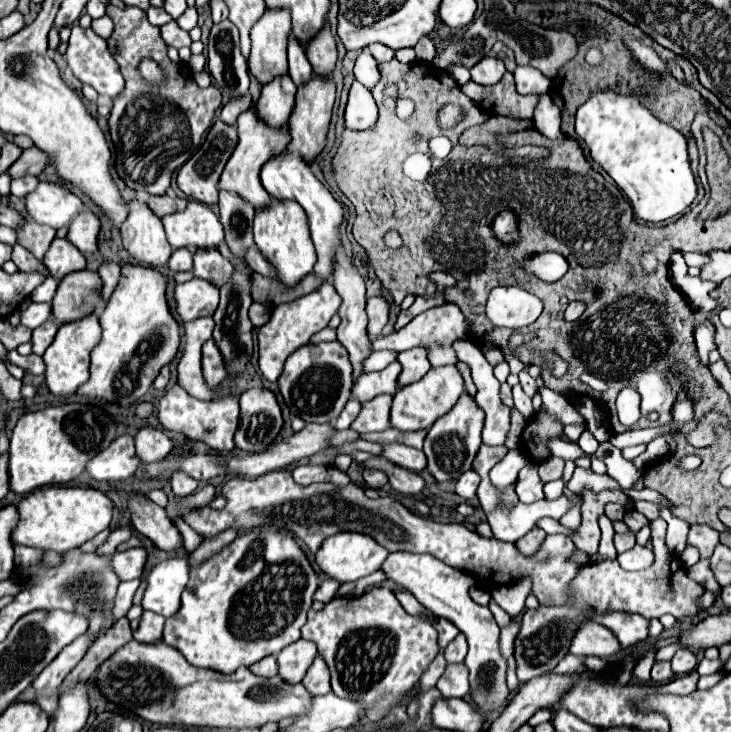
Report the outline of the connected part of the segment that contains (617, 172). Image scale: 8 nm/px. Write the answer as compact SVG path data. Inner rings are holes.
M610 90L592 94L576 112L576 134L588 146L590 158L624 190L636 218L646 222L674 218L696 198L686 138L670 126L660 126L636 98Z

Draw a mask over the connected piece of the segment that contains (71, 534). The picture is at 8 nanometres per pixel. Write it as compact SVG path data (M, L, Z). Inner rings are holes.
M46 486L46 488L36 488L34 492L26 494L20 504L18 504L18 514L20 514L20 522L12 532L12 542L22 544L22 546L32 546L32 548L40 548L40 550L54 550L58 554L68 552L72 548L82 546L84 542L92 540L96 534L100 534L102 530L106 530L110 526L112 514L114 514L114 506L112 502L106 498L104 492L94 490L94 488L80 488L80 486Z

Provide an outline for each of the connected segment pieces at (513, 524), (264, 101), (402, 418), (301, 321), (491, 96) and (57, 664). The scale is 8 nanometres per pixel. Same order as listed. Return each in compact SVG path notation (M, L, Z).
M566 494L560 498L536 502L536 504L522 504L518 502L512 510L498 506L494 512L488 514L488 524L492 526L492 532L498 540L516 542L520 540L530 528L536 526L536 520L550 516L554 520L560 520L568 510L572 508L572 502Z
M290 76L274 78L262 88L262 94L256 102L256 116L272 128L286 128L290 112L294 110L296 88Z
M446 364L440 368L430 368L424 378L418 382L412 382L408 386L402 386L394 394L394 404L390 412L390 424L392 428L410 432L410 430L426 430L430 428L442 414L446 414L464 392L464 380L454 364Z
M322 284L318 290L290 302L290 304L280 304L272 314L270 314L270 320L260 328L257 335L258 340L258 364L259 369L262 370L264 378L270 380L270 382L276 382L278 376L282 374L282 368L284 368L284 362L286 358L298 350L300 346L308 344L310 338L324 330L330 322L330 318L338 312L340 308L340 296L338 292L334 290L334 286L330 284Z
M506 72L504 78L492 86L480 86L480 84L468 82L464 86L464 94L472 98L488 114L500 114L500 116L510 116L518 120L530 120L540 98L536 94L530 94L530 96L518 94L513 73L510 72Z
M82 634L80 638L74 640L74 644L66 646L34 680L32 688L38 696L38 706L42 706L42 710L46 714L52 714L56 710L58 704L58 688L62 684L62 680L66 678L66 674L70 674L70 670L82 660L82 656L86 654L86 650L90 648L90 636Z

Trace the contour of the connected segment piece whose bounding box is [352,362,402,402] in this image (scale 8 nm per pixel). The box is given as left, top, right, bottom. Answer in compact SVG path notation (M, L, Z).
M392 362L390 366L386 366L380 372L370 372L370 374L360 376L360 380L354 382L352 396L358 398L360 402L366 402L366 400L372 400L380 394L394 394L400 370L402 370L400 364Z

